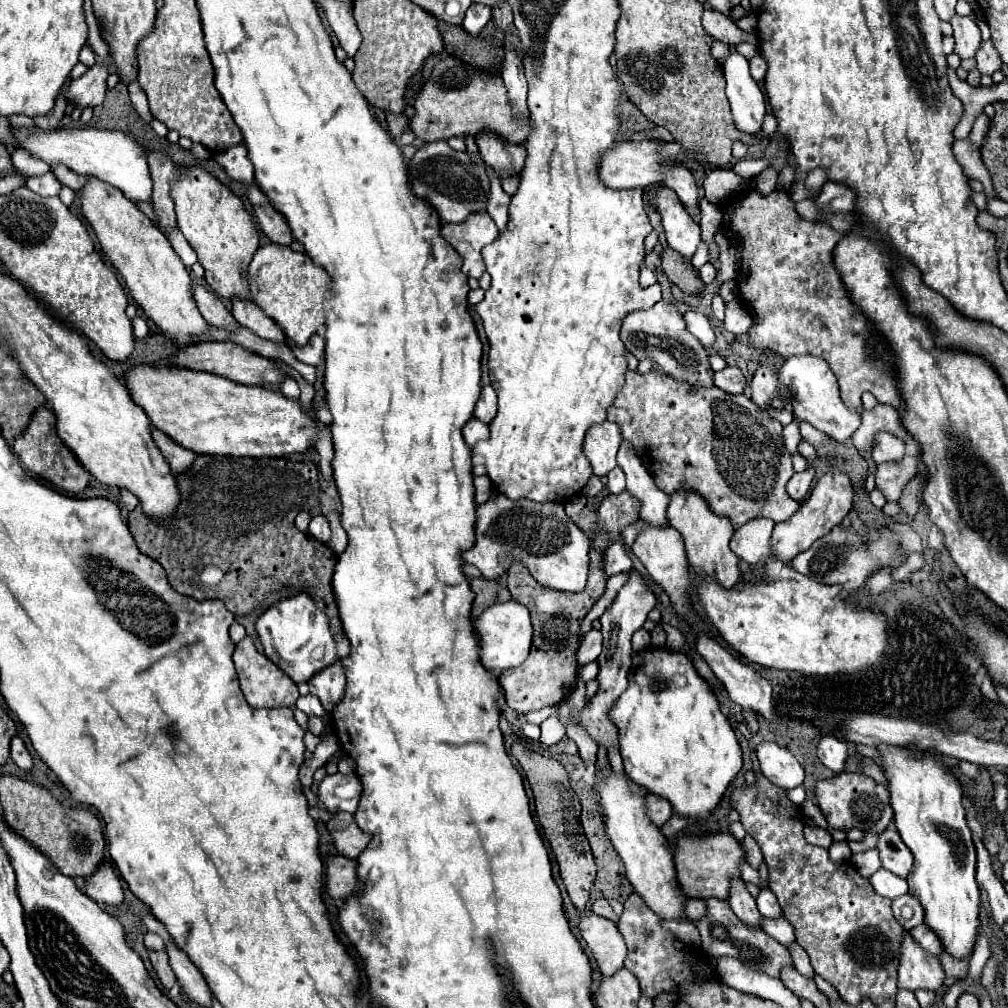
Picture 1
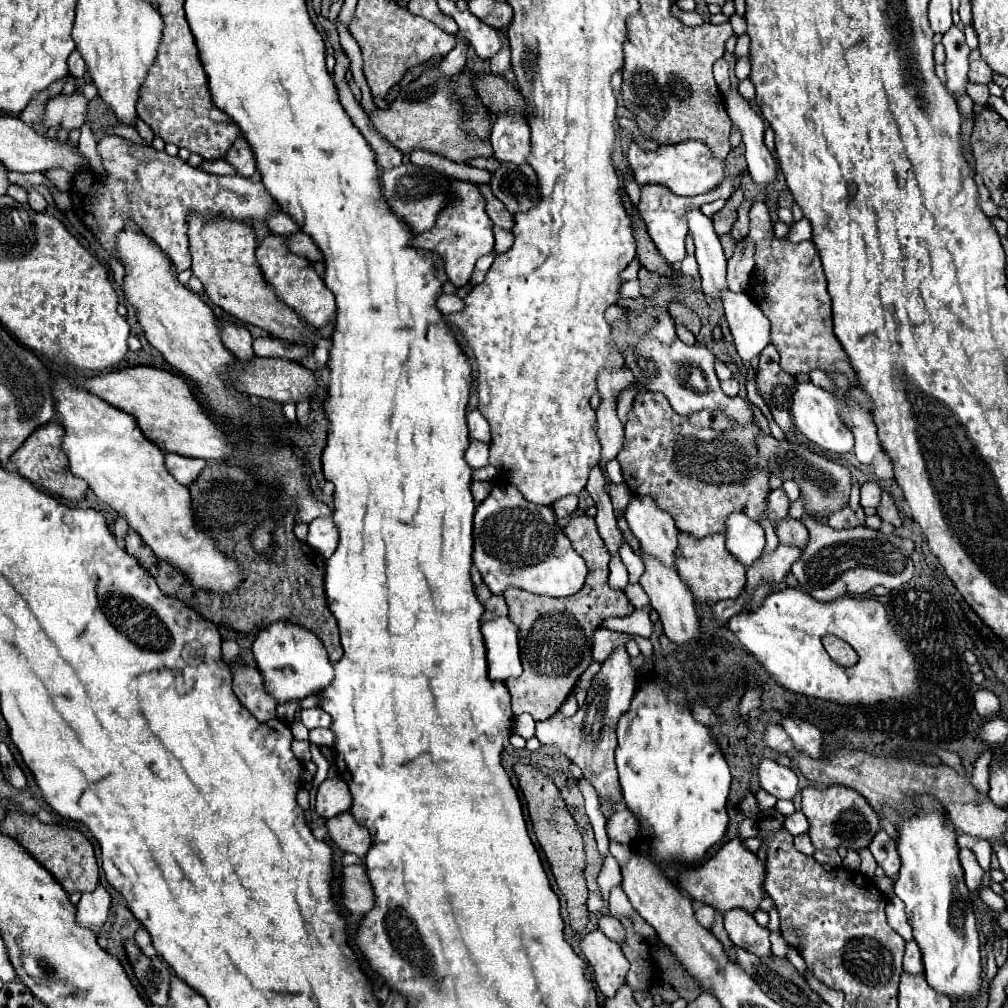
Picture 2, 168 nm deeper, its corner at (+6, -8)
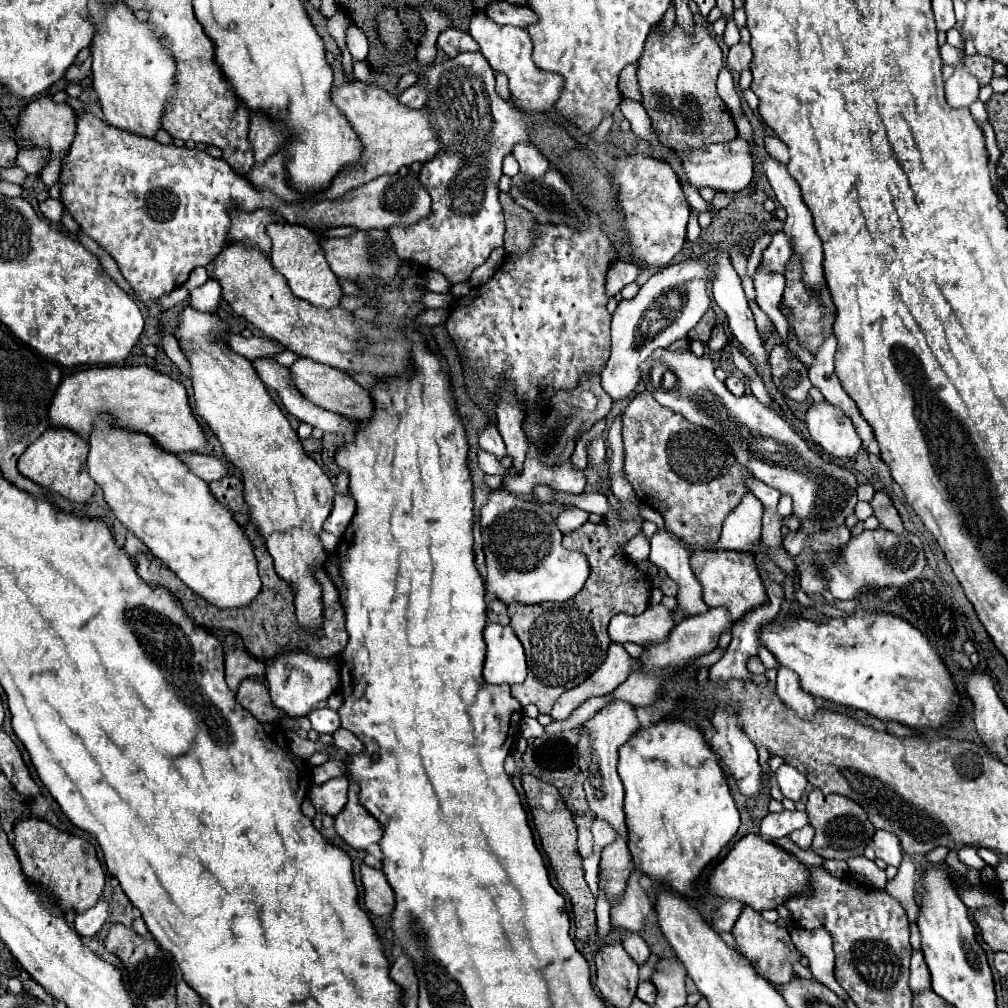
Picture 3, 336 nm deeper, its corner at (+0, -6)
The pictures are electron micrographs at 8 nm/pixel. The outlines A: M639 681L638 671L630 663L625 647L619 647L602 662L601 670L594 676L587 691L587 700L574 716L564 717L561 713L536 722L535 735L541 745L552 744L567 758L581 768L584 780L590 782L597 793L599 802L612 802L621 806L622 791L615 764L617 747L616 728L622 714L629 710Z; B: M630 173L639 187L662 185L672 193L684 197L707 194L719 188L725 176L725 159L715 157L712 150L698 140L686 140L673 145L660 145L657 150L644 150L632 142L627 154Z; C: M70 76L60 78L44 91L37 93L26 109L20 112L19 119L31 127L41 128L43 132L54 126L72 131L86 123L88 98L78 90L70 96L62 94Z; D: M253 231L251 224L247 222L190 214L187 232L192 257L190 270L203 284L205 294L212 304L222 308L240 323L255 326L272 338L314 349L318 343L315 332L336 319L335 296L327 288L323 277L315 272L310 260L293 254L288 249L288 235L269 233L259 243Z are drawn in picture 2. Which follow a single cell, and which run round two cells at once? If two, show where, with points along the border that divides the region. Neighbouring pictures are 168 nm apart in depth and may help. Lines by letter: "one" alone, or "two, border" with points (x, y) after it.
A: one
B: one
C: two, border (61, 94), (58, 93), (44, 105), (40, 123), (41, 127)
D: two, border (259, 243), (255, 249), (255, 257), (264, 280), (287, 306), (317, 329)

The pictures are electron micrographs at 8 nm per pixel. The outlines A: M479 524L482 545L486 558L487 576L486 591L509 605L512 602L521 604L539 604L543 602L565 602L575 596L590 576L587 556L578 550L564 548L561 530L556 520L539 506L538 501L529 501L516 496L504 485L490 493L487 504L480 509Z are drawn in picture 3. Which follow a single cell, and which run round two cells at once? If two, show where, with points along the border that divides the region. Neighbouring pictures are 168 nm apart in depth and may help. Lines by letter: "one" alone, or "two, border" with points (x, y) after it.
A: one

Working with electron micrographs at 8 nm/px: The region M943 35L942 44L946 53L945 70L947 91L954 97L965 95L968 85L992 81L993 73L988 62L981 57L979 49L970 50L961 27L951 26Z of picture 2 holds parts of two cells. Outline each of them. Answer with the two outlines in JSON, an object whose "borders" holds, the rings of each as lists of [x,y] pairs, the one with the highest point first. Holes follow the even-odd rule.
{"borders":[[[[951,26],[943,35],[942,44],[946,53],[945,70],[946,81],[944,82],[947,91],[954,97],[965,95],[970,84],[968,73],[970,65],[968,62],[969,53],[972,50],[965,41],[965,34],[961,27]]],[[[979,49],[973,50],[969,53],[968,62],[970,70],[968,78],[970,83],[988,85],[992,81],[993,73],[988,66],[988,62],[981,57]]]]}

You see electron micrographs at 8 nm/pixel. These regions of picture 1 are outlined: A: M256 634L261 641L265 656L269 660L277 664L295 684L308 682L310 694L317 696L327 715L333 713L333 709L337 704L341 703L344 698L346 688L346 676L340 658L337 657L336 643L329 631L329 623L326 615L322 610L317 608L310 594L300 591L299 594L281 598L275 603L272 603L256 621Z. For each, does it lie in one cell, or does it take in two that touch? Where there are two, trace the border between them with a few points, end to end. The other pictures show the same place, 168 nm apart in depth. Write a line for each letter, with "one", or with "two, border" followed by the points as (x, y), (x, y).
A: two, border (339, 661), (336, 660), (329, 664), (307, 681)

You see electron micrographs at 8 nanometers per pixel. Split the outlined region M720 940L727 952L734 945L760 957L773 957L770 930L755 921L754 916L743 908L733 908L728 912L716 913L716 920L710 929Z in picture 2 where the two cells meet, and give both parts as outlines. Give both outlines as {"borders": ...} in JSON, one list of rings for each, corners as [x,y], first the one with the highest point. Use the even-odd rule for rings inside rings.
{"borders":[[[[733,908],[724,912],[724,928],[729,940],[742,950],[760,957],[773,957],[770,930],[755,921],[754,916],[743,908]]],[[[716,913],[716,920],[713,924],[713,927],[710,929],[711,933],[714,934],[715,938],[720,940],[723,944],[723,947],[727,952],[729,949],[734,946],[733,942],[729,940],[727,931],[724,928],[724,913]]]]}

